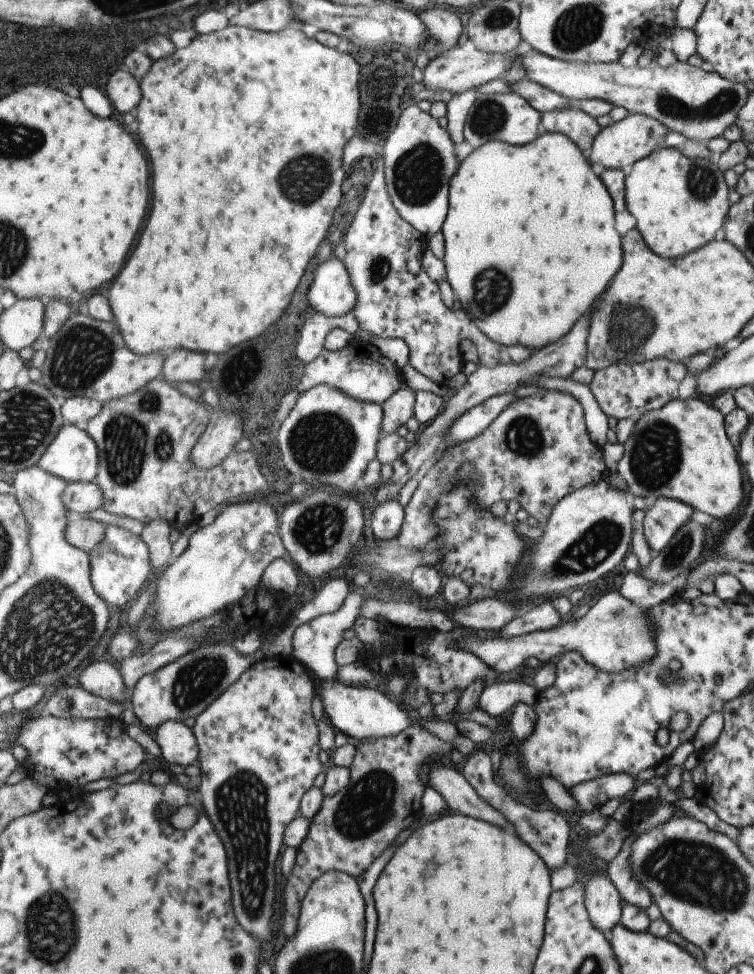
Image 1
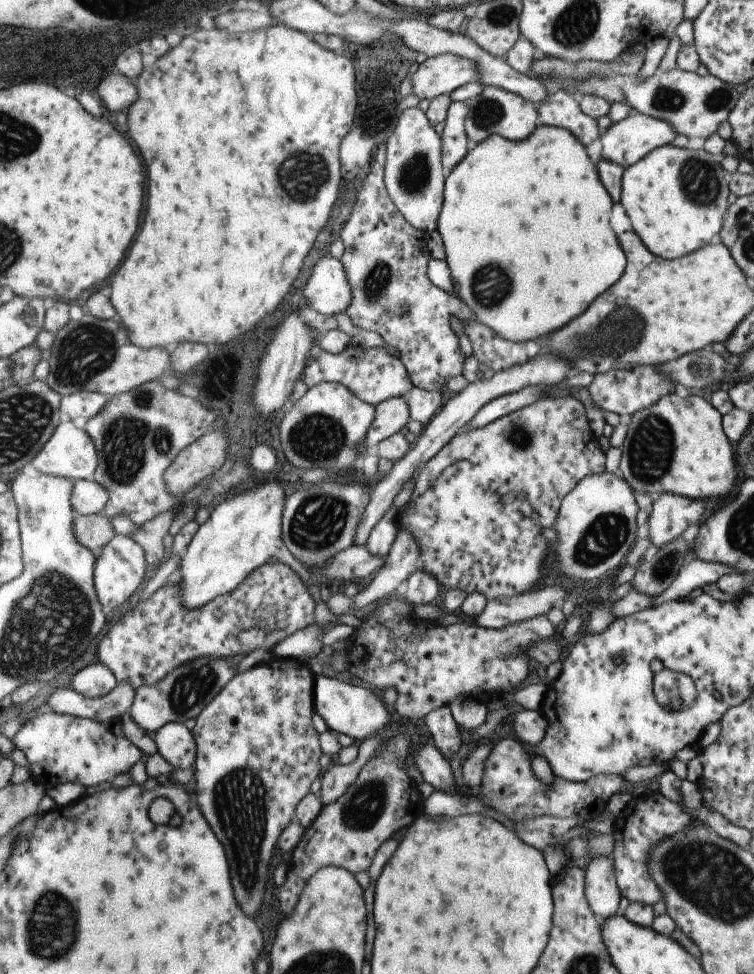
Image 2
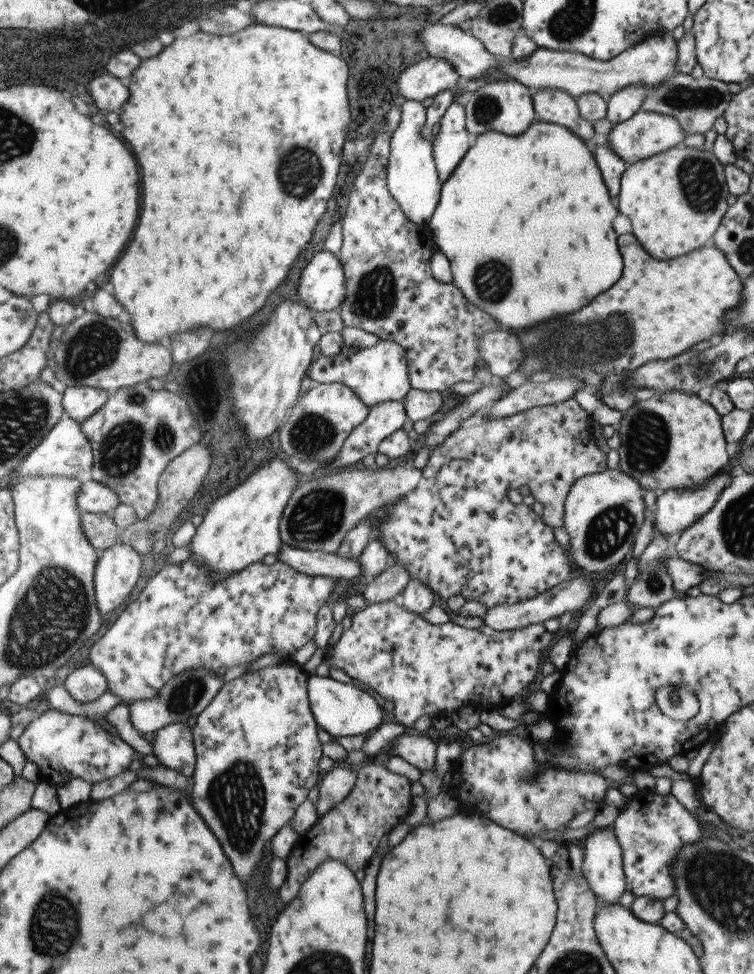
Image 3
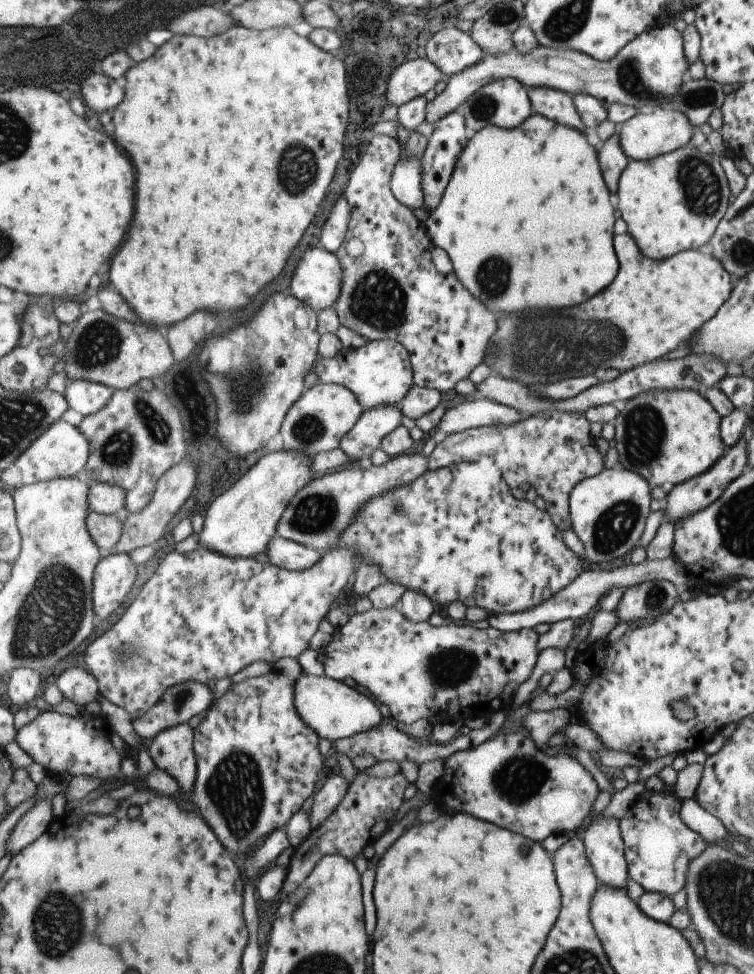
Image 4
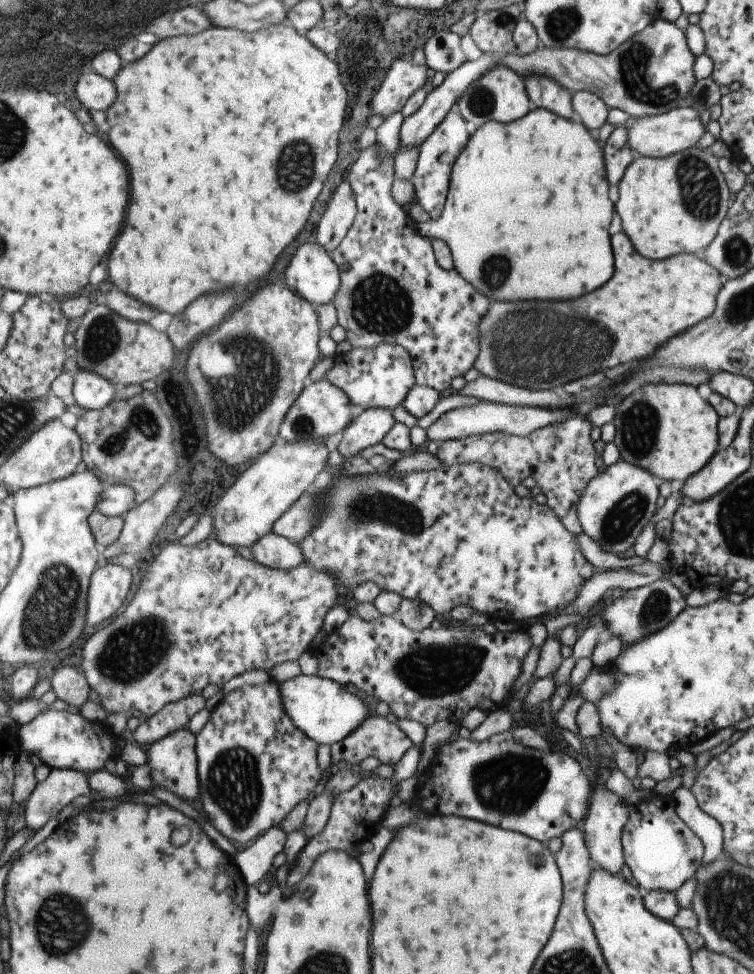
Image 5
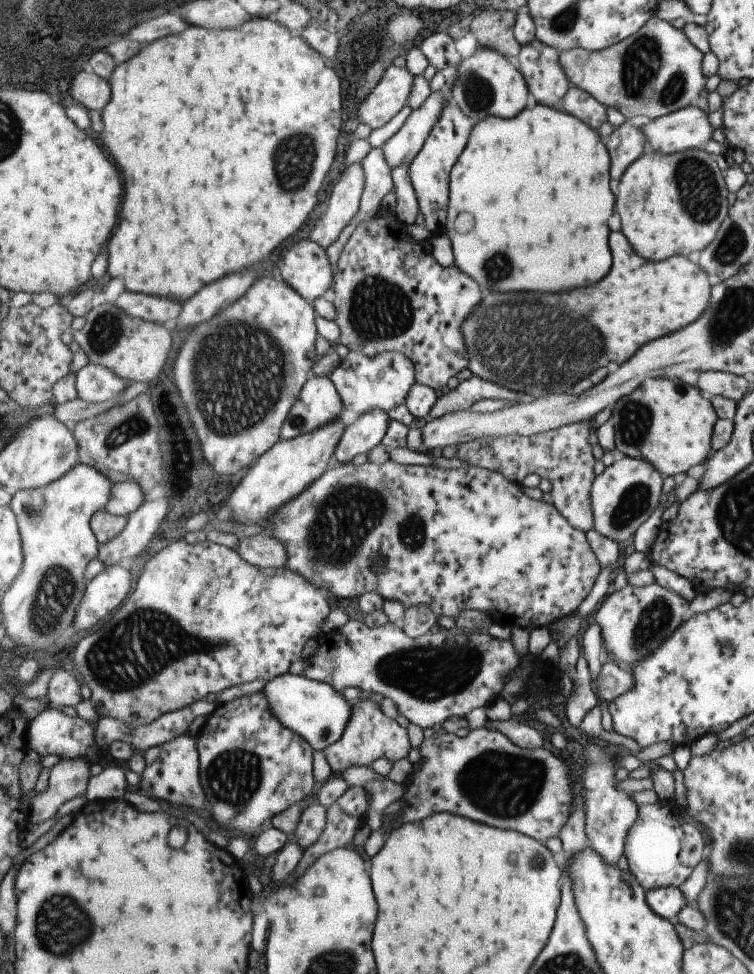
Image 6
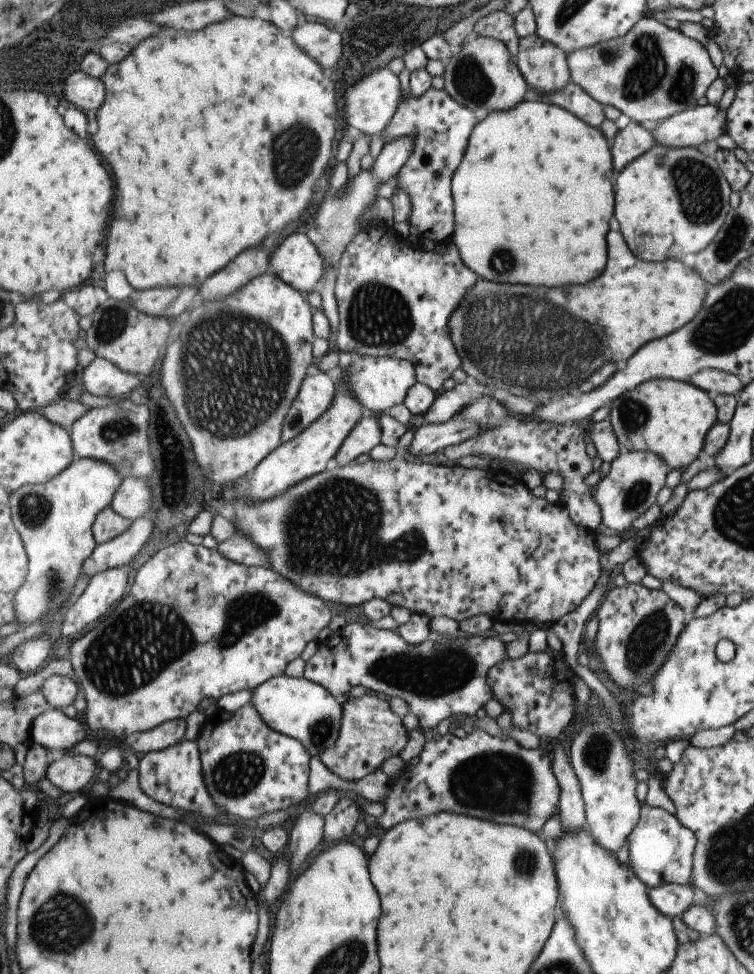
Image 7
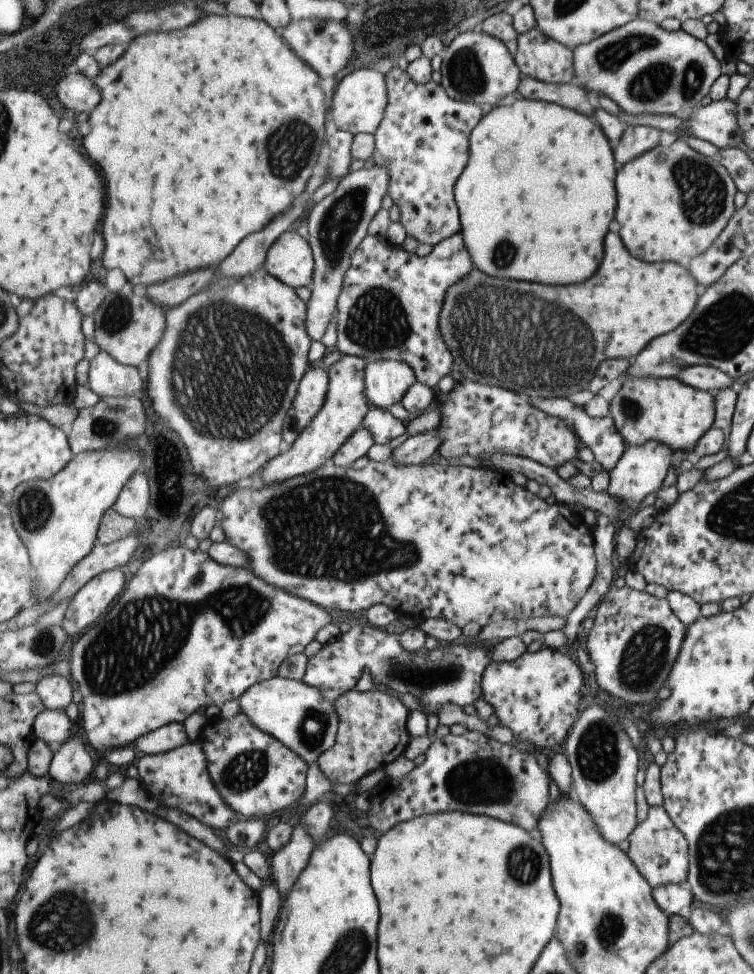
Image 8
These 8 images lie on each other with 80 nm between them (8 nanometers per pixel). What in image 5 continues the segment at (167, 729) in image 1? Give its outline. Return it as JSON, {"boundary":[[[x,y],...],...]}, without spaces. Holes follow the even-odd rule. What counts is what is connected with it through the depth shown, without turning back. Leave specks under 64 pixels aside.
{"boundary":[[[187,729],[175,730],[164,738],[153,742],[147,748],[147,770],[151,777],[151,786],[161,786],[163,790],[175,794],[177,799],[197,800],[199,782],[196,774],[196,756],[194,752],[194,735]]]}

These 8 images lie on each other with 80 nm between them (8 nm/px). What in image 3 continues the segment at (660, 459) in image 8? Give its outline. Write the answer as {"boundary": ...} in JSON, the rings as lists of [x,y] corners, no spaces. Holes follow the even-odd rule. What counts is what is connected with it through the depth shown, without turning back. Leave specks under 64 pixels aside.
{"boundary":[[[603,469],[601,472],[595,473],[595,474],[590,474],[590,475],[585,475],[584,477],[578,478],[572,485],[570,488],[570,491],[567,493],[566,499],[564,500],[564,513],[563,513],[563,522],[564,522],[564,528],[567,532],[567,534],[569,535],[569,550],[566,550],[567,554],[569,554],[569,558],[570,558],[570,554],[573,554],[573,558],[575,558],[574,561],[570,562],[577,562],[577,566],[579,566],[579,568],[581,568],[581,570],[585,570],[585,573],[588,572],[589,574],[599,574],[599,572],[603,572],[603,570],[607,570],[607,568],[611,568],[611,566],[615,566],[615,564],[619,564],[619,562],[621,562],[621,560],[623,560],[623,558],[630,558],[631,557],[631,550],[633,548],[633,540],[635,538],[635,534],[637,534],[637,531],[639,530],[639,528],[641,528],[641,523],[643,522],[643,509],[645,508],[645,504],[643,503],[643,492],[645,492],[645,490],[643,490],[642,486],[636,481],[633,480],[630,476],[627,476],[627,473],[624,473],[621,469]]]}

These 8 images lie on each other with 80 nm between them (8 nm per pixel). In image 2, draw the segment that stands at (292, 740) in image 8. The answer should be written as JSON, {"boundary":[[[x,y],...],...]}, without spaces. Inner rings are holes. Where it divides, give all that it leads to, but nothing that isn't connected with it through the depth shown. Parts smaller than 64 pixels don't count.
{"boundary":[[[321,674],[313,677],[312,710],[321,716],[327,729],[337,735],[350,736],[358,743],[364,738],[382,733],[390,716],[383,700],[377,698],[367,686],[355,681],[327,678]]]}

